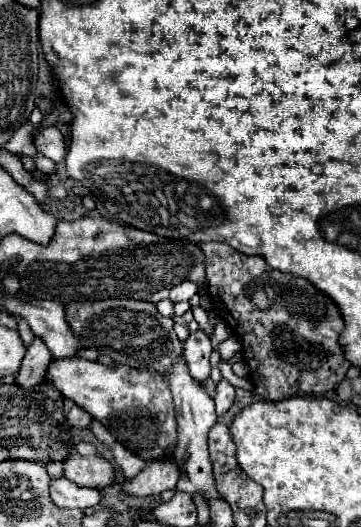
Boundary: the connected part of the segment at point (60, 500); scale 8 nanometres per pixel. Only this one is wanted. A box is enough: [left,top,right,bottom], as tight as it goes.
[51,478,101,510]

